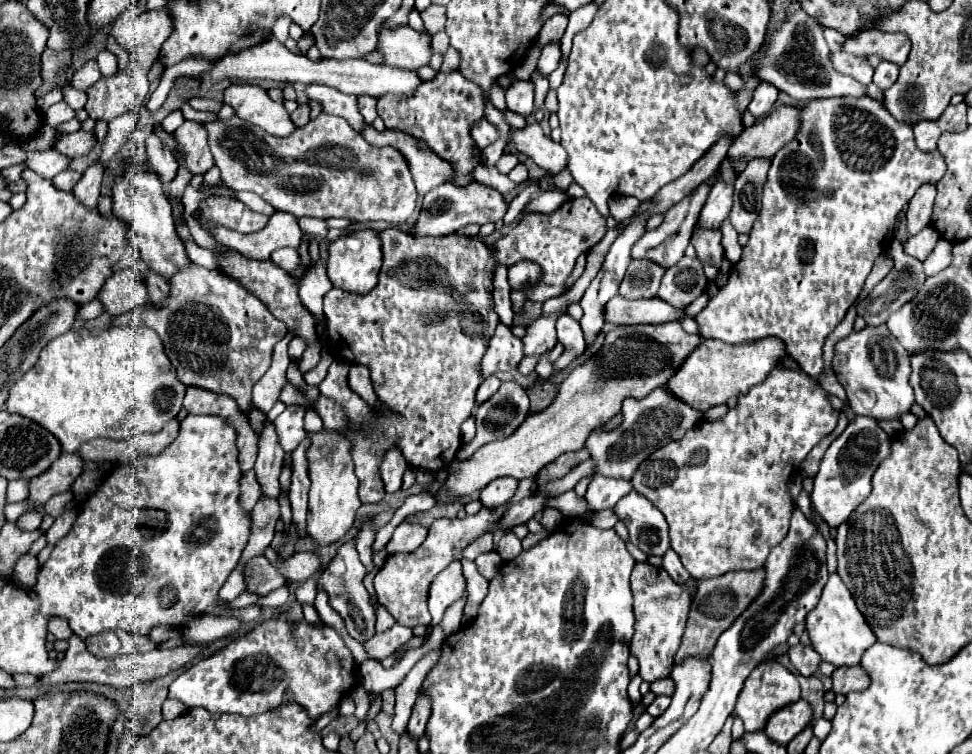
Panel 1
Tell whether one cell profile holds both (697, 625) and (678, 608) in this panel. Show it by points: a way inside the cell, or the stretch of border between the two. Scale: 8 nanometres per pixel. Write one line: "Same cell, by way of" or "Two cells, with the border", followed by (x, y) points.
Two cells, with the border (674, 665), (674, 658), (679, 650), (688, 621), (688, 614), (694, 599), (693, 593)

